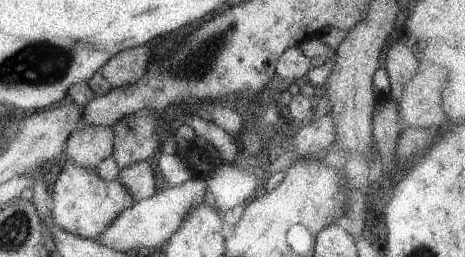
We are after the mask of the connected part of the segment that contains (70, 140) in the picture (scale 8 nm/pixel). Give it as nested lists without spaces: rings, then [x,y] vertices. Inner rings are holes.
[[[79,124],[66,139],[63,157],[73,160],[79,167],[91,170],[112,154],[113,142],[112,126]]]

